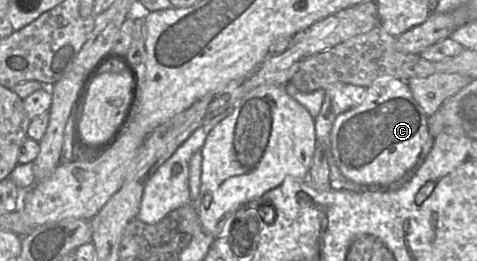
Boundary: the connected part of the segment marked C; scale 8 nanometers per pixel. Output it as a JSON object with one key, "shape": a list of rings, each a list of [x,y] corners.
{"shape":[[[383,78],[367,88],[367,95],[359,105],[336,117],[330,133],[331,156],[352,182],[392,185],[415,167],[429,137],[427,119],[406,81]]]}

